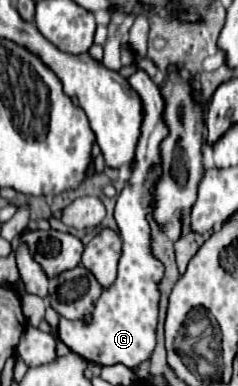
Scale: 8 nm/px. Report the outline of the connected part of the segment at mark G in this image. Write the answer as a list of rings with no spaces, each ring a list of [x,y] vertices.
[[[136,69],[128,77],[130,87],[142,97],[142,105],[146,109],[146,121],[142,123],[142,137],[136,149],[136,161],[132,165],[132,177],[124,191],[116,199],[114,217],[120,227],[122,237],[122,257],[118,265],[118,279],[106,289],[98,305],[94,309],[94,317],[90,325],[82,325],[82,321],[66,321],[60,319],[58,335],[60,339],[78,355],[88,361],[100,365],[124,363],[134,369],[140,361],[148,359],[156,345],[156,323],[158,323],[158,283],[164,275],[164,267],[150,253],[150,177],[154,177],[154,169],[158,169],[158,145],[162,137],[166,137],[166,125],[162,121],[164,99],[154,81],[146,75],[146,71]]]

